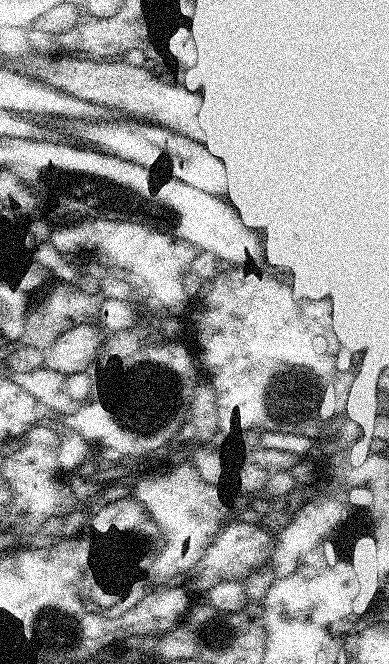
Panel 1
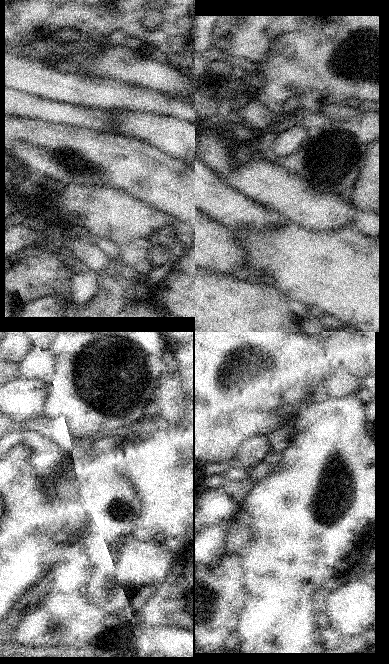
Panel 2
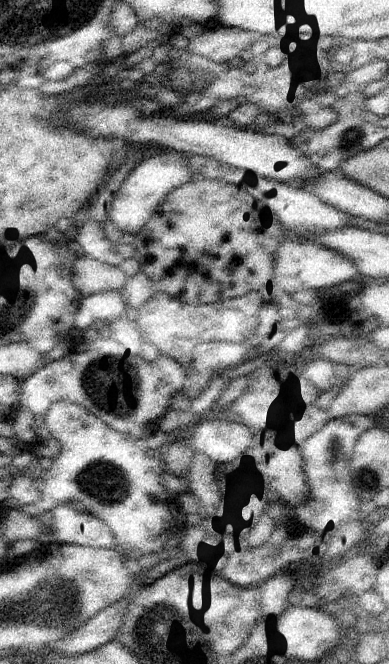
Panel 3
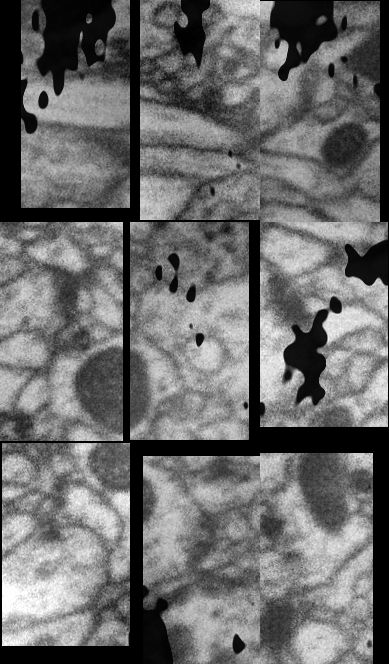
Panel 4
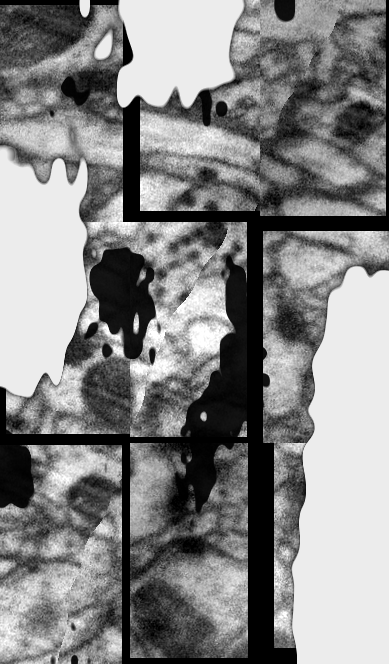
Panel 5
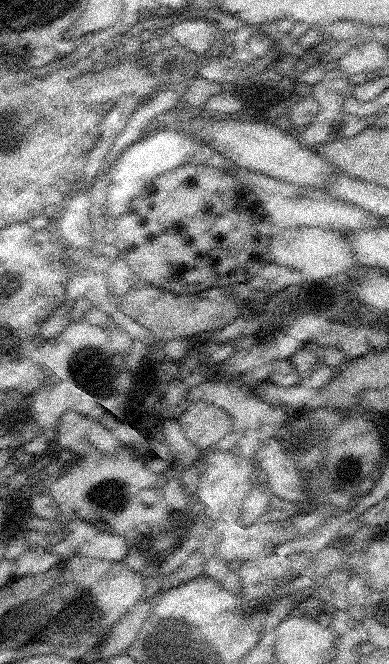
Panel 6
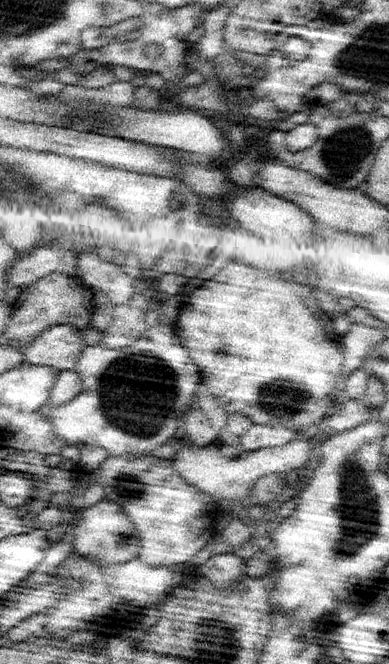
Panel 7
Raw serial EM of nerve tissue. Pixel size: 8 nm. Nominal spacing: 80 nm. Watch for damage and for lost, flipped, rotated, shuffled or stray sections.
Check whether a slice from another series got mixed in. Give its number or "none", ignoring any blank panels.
none

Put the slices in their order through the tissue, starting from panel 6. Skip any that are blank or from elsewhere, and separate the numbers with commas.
6, 3, 5, 4, 7, 2, 1

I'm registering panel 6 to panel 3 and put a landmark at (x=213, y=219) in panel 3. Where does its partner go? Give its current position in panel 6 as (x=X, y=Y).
(x=199, y=206)

